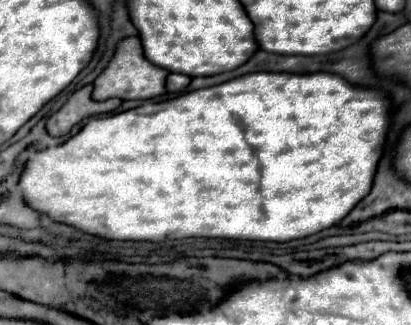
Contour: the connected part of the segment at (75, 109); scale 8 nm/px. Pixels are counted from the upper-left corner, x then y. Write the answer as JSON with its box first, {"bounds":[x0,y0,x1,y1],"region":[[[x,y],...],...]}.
{"bounds":[47,86,121,136],"region":[[[85,86],[77,90],[69,102],[57,110],[49,120],[47,120],[47,132],[51,136],[65,136],[69,130],[89,118],[89,116],[99,116],[99,114],[109,114],[115,112],[121,106],[121,100],[107,100],[107,102],[95,102],[91,98],[91,86]]]}

